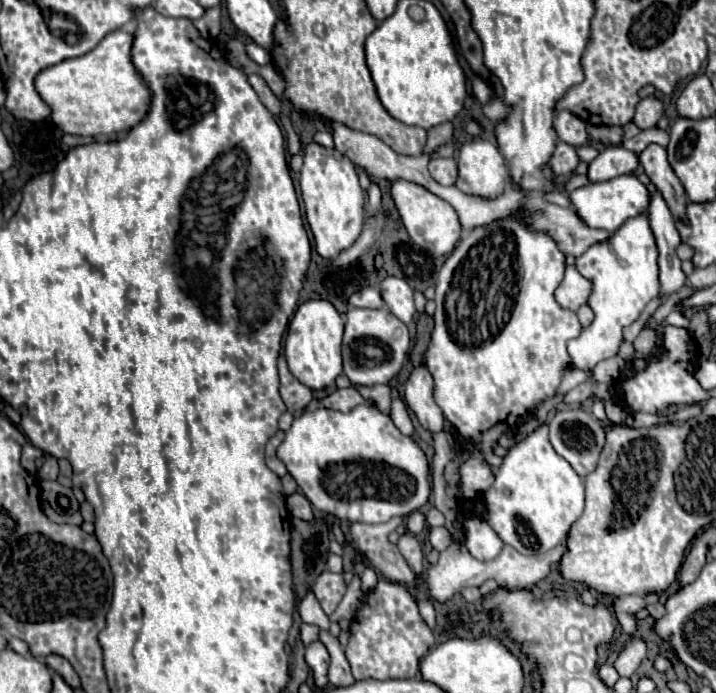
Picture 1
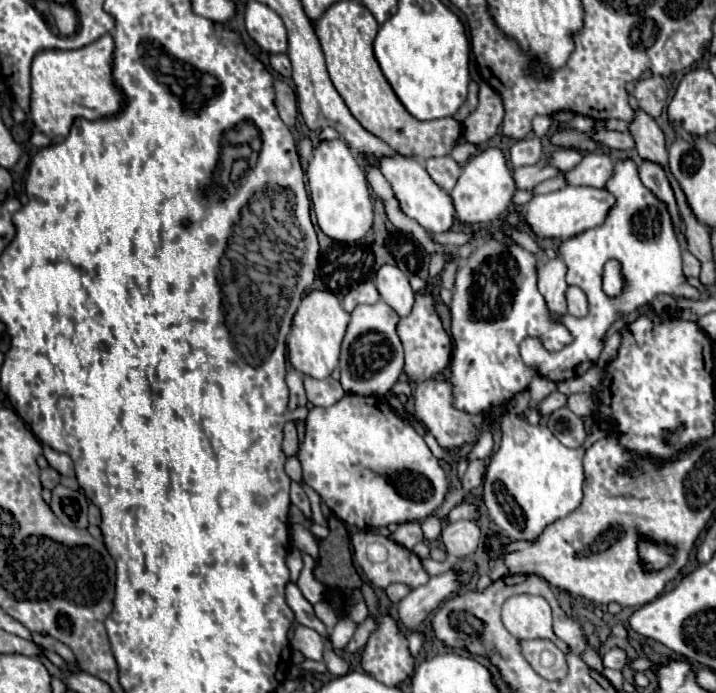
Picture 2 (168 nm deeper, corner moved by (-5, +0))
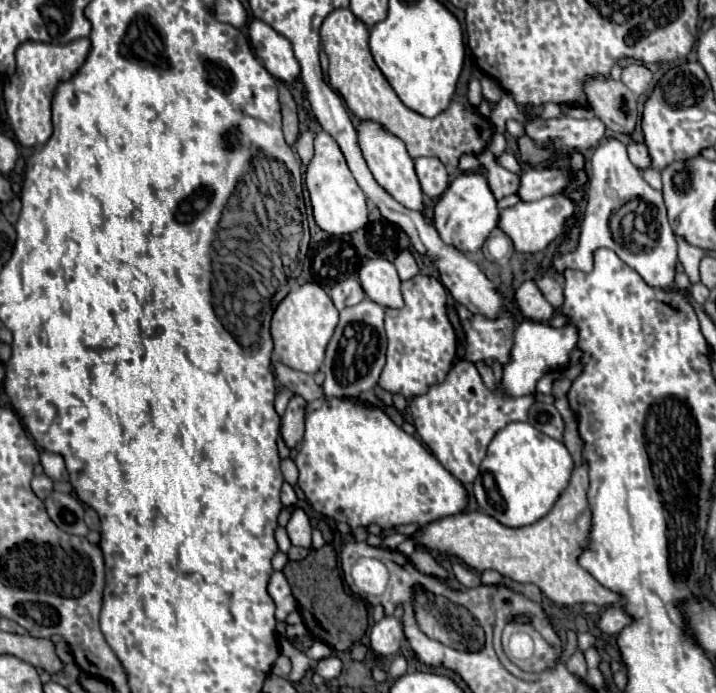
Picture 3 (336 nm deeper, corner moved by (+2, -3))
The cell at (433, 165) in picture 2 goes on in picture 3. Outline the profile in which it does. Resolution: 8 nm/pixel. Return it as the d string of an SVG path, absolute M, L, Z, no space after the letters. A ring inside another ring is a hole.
M419 157L415 159L415 171L421 183L421 189L431 199L437 199L449 187L449 173L445 165L435 157Z

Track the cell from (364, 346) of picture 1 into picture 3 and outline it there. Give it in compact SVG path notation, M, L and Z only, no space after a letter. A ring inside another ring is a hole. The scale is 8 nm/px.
M363 299L361 303L341 311L339 325L327 345L325 363L323 363L325 397L355 399L361 393L365 393L377 385L379 375L385 367L385 353L387 353L383 315L385 315L385 309L371 299Z

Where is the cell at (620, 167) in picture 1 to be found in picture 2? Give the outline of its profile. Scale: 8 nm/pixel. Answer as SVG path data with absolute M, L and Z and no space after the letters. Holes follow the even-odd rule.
M586 154L578 166L564 172L568 186L592 186L602 188L606 180L612 176L614 160L606 154Z

